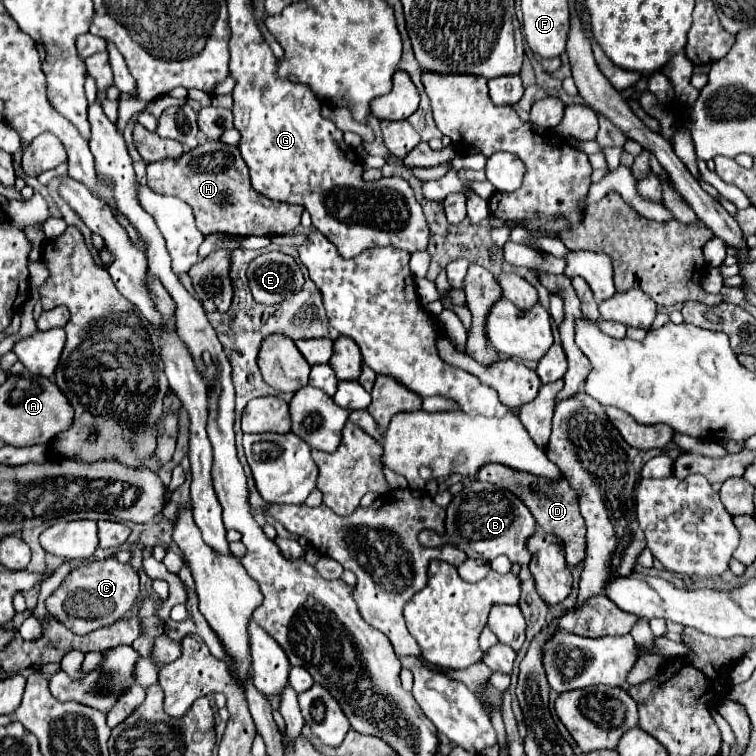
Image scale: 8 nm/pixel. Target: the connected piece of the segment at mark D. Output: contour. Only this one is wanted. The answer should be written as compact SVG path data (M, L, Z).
M486 464L482 466L482 470L478 470L478 478L492 482L496 486L502 486L514 494L518 494L518 498L522 498L522 502L530 508L532 516L536 518L538 526L548 532L558 536L564 546L566 546L566 562L568 566L580 564L584 560L584 550L586 550L586 526L584 526L584 518L578 510L578 500L576 500L576 492L568 486L568 482L562 478L560 484L550 486L546 484L542 478L534 476L534 474L526 474L526 472L518 472L518 470L510 470L508 466L502 464Z

